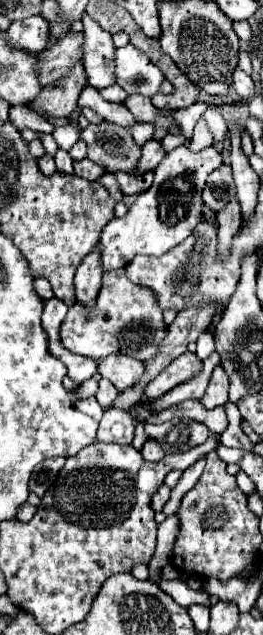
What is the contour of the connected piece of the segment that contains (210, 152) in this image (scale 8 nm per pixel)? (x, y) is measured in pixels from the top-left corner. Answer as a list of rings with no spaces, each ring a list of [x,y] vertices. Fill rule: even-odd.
[[[186,145],[172,149],[162,163],[154,169],[154,183],[148,191],[140,193],[124,217],[114,217],[102,231],[102,263],[104,269],[126,267],[136,255],[164,255],[186,237],[190,237],[198,223],[204,219],[202,191],[208,175],[224,163],[222,153],[214,147],[192,151]]]

